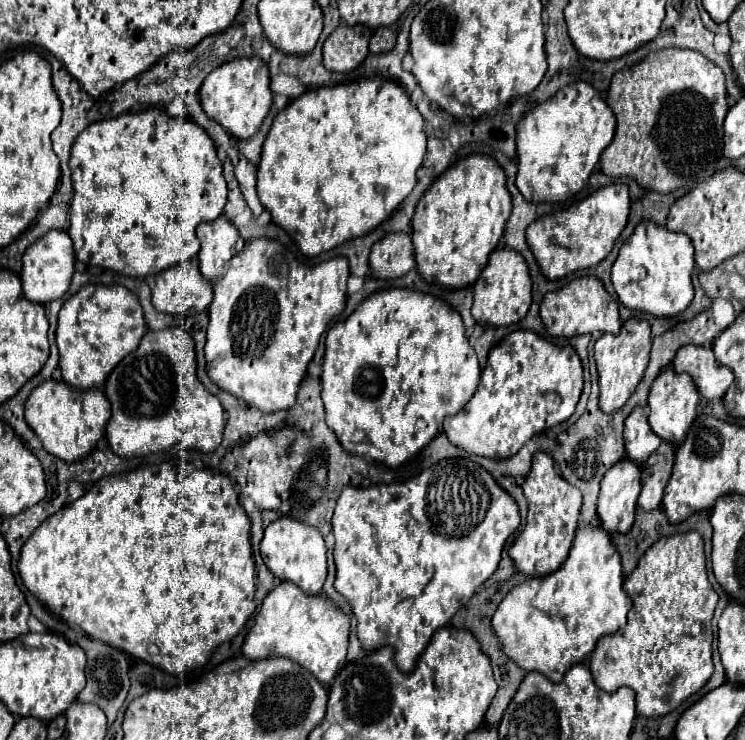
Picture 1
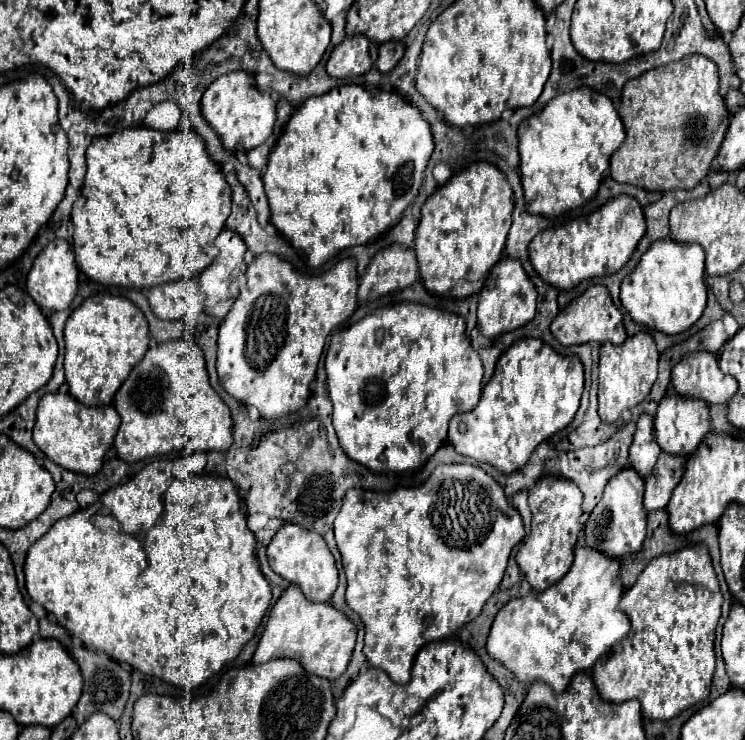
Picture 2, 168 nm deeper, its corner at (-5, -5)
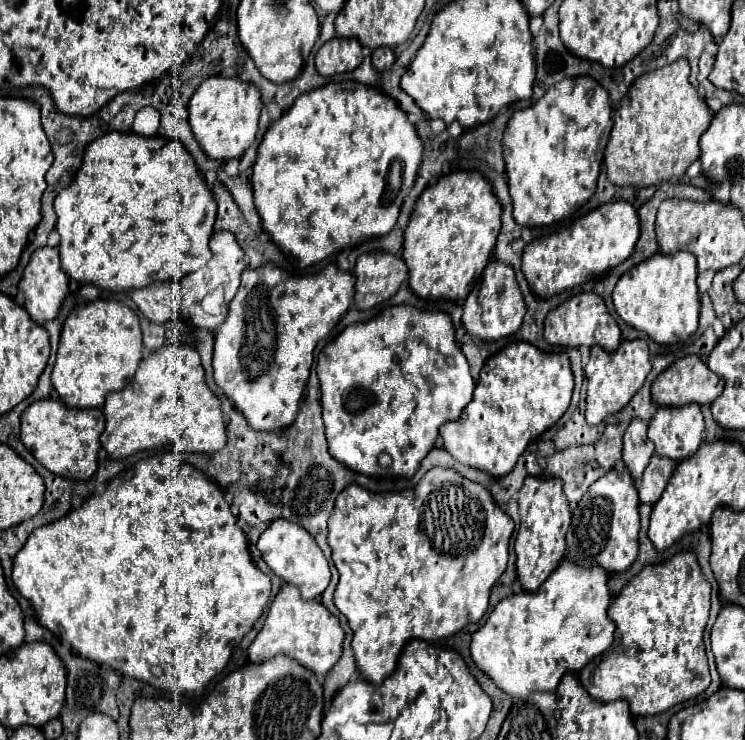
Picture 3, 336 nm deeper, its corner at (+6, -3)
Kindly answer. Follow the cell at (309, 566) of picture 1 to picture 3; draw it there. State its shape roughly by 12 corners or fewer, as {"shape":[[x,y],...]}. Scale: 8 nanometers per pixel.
{"shape":[[289,520],[257,542],[267,566],[315,600],[329,564],[313,536]]}

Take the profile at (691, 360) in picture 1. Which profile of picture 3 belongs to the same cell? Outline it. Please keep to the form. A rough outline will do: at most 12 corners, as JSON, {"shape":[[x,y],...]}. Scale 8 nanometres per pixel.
{"shape":[[697,354],[675,360],[651,386],[655,404],[711,404],[725,380]]}

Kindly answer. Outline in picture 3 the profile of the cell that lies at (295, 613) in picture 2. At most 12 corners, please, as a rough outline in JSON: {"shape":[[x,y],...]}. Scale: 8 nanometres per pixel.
{"shape":[[285,584],[249,646],[285,654],[325,676],[345,634],[319,600]]}

